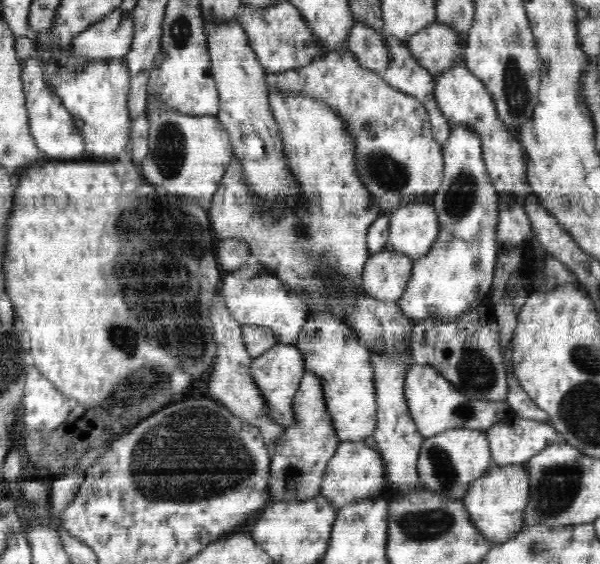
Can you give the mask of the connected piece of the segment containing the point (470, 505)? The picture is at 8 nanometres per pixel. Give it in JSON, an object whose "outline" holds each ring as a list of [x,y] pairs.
{"outline":[[[524,463],[505,466],[492,464],[481,478],[474,480],[462,501],[475,527],[495,546],[511,540],[522,530],[523,511],[531,494],[530,488],[529,471]]]}

